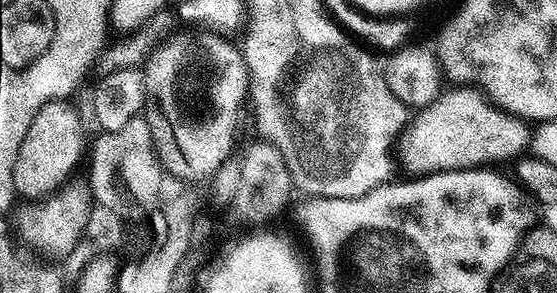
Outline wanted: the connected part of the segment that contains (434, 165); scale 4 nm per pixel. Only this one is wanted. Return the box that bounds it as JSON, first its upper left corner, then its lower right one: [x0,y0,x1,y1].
[395,87,531,175]

